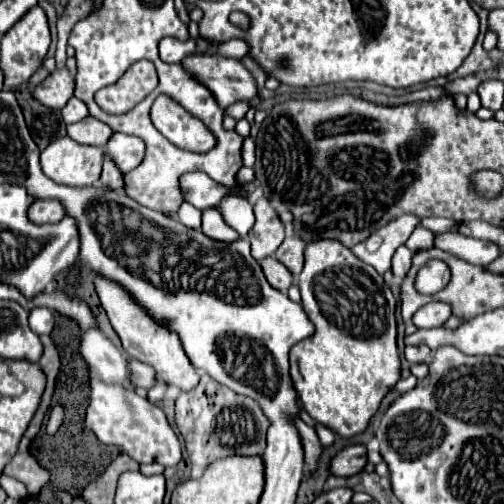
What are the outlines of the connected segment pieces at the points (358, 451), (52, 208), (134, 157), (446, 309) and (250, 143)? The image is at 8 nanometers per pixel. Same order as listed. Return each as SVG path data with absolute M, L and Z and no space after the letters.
M350 445L344 447L330 465L330 471L340 477L352 477L360 473L368 463L368 449L364 445Z
M40 199L28 211L28 217L34 223L58 223L64 215L64 205L58 199Z
M114 133L104 149L116 161L116 165L122 173L136 169L138 163L144 159L144 141L136 139L132 135Z
M428 303L414 315L414 325L418 329L430 329L430 327L442 327L452 315L452 307L448 303Z
M252 137L244 139L244 147L242 147L242 157L244 157L244 165L248 165L248 167L252 167L252 165L254 165L254 161L256 161L254 149L256 149L256 145L254 145L254 139L252 139Z

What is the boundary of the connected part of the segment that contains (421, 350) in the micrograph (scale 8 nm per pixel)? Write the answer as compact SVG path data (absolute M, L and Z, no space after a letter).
M408 345L408 347L406 347L406 359L408 359L412 365L414 365L414 363L424 363L426 357L428 357L428 353L430 353L430 349L428 349L426 345L418 345L418 347Z

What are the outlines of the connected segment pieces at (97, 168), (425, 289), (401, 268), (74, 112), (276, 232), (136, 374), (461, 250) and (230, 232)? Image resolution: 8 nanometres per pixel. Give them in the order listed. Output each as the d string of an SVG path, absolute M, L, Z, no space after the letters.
M62 137L42 151L40 165L44 175L54 183L88 187L100 179L102 157L102 147L80 145L70 137Z
M430 260L416 275L416 289L422 295L438 293L450 280L449 267L441 260Z
M400 245L392 257L392 273L404 277L410 269L410 261L412 261L412 251L406 245Z
M72 97L70 103L62 109L62 117L64 117L66 123L76 123L80 119L86 119L88 115L90 115L88 107L80 99L76 99L76 97Z
M266 197L256 201L254 215L256 215L256 223L248 233L248 241L252 243L252 257L262 261L264 257L274 255L276 249L282 245L284 225Z
M130 359L130 373L132 373L132 381L138 387L144 387L146 391L156 385L156 375L154 375L154 371L152 371L150 365L144 365L140 361Z
M446 231L446 233L436 235L434 245L442 251L456 255L458 259L464 259L472 265L482 265L482 267L486 267L488 263L492 263L500 255L496 243L466 237L458 231Z
M210 207L202 212L201 229L212 239L231 243L239 238L238 233L228 226L222 215L215 207Z

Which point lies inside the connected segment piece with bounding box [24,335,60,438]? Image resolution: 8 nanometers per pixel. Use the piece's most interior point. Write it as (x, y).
(50, 360)

